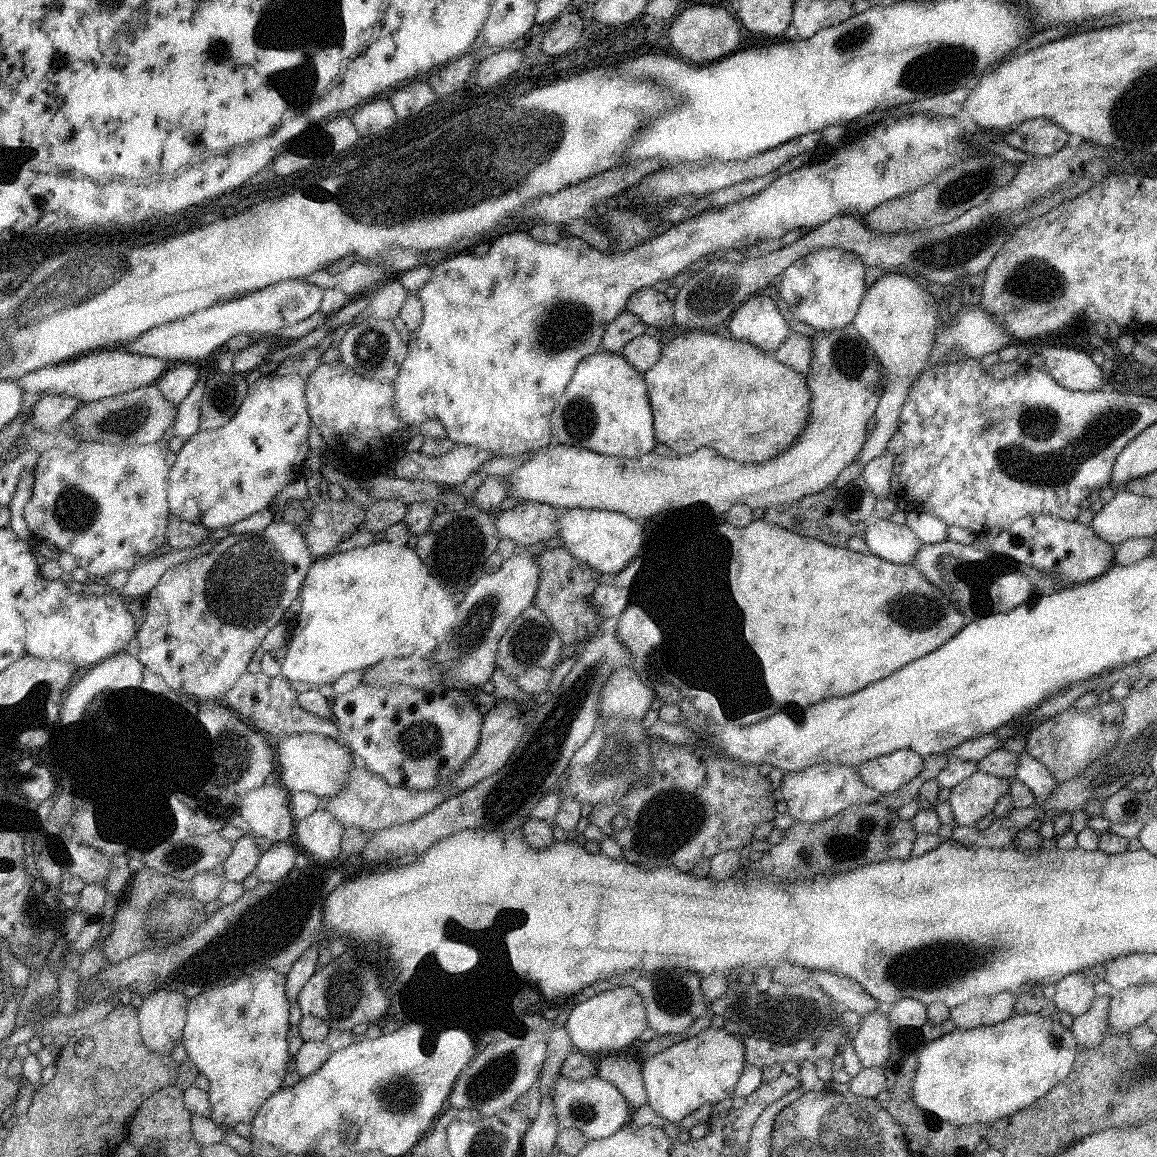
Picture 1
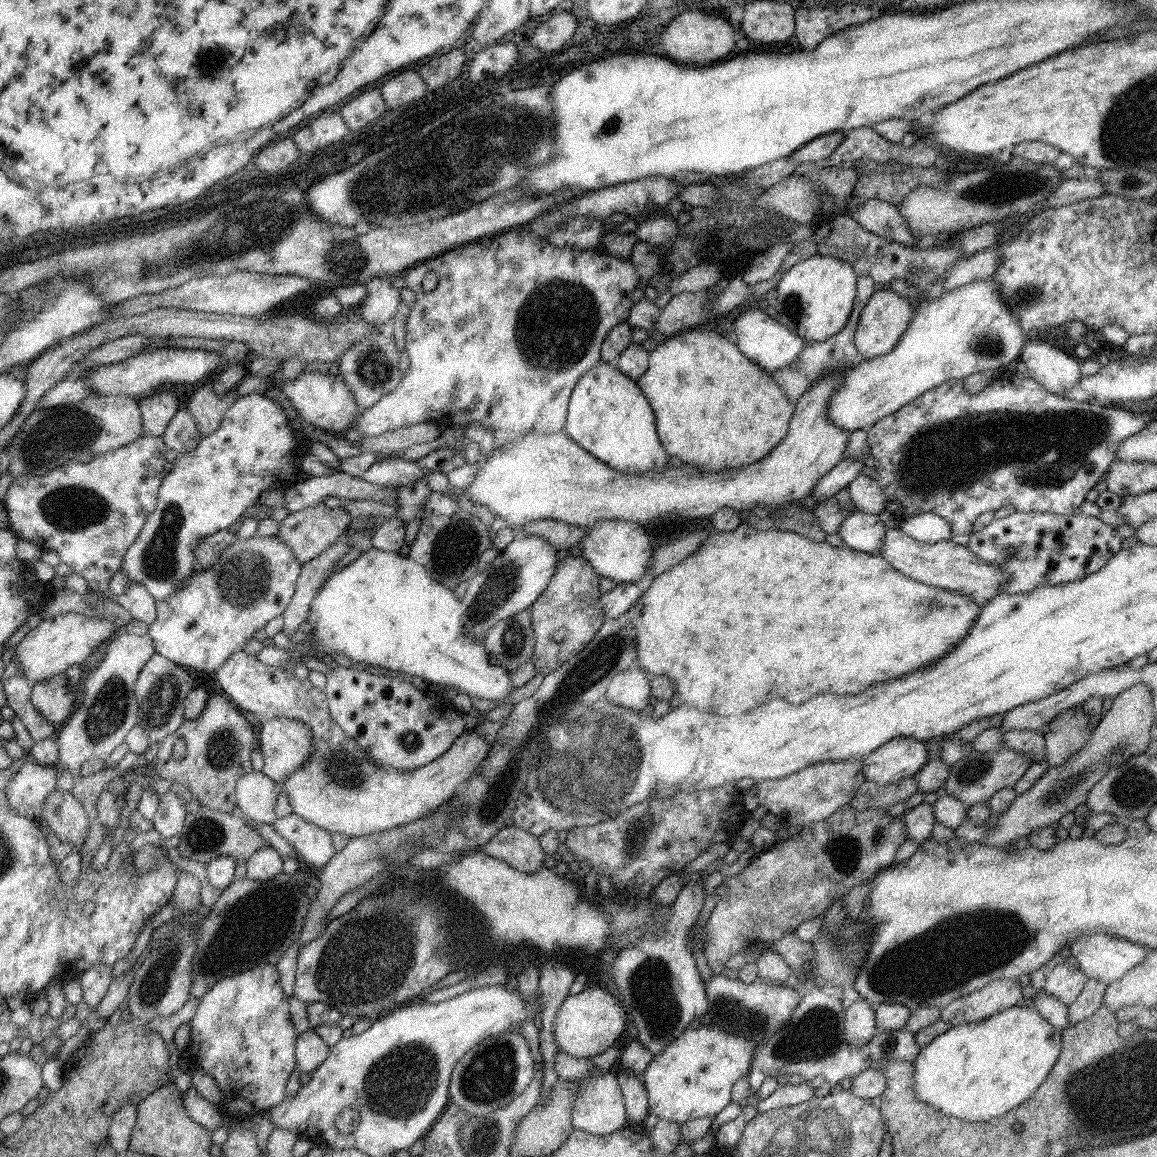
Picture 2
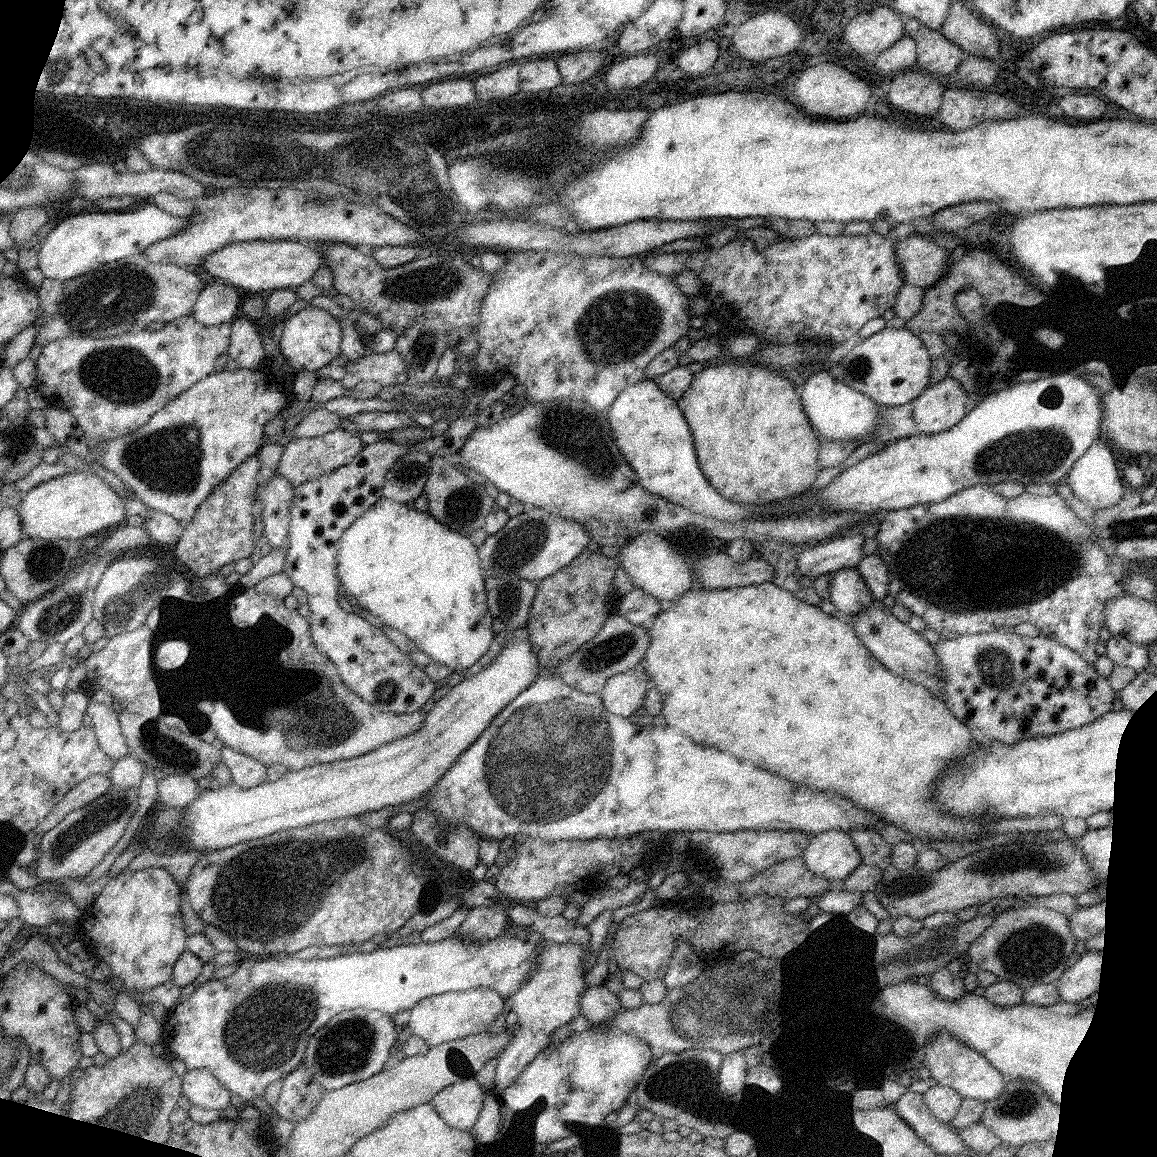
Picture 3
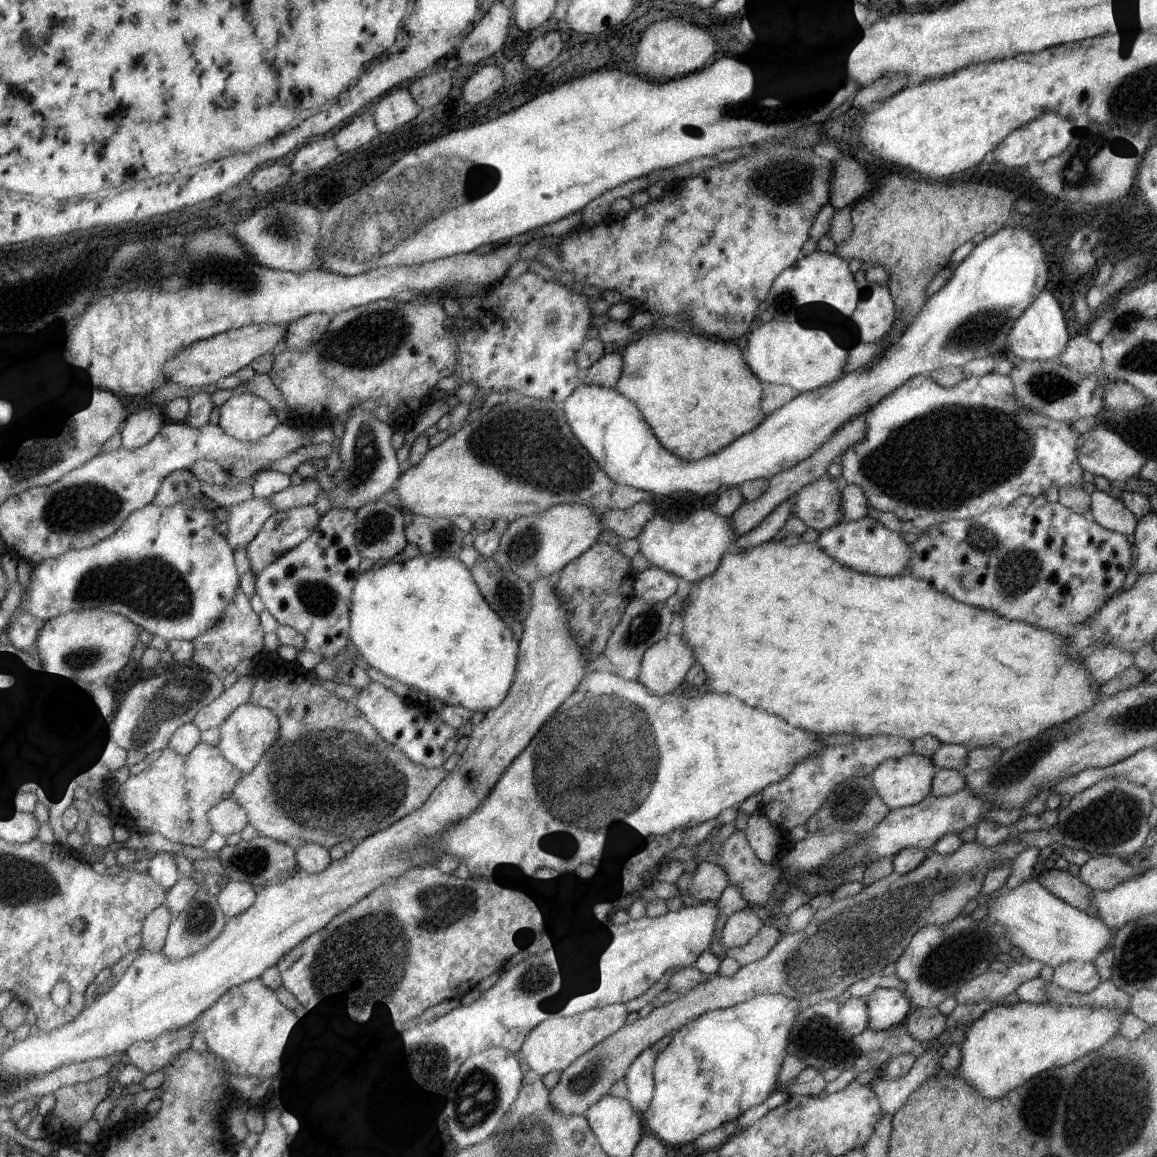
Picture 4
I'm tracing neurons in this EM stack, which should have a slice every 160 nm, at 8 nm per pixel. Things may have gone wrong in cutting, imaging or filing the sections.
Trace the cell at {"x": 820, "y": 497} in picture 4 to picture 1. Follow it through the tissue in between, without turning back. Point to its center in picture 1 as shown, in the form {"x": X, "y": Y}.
{"x": 882, "y": 538}

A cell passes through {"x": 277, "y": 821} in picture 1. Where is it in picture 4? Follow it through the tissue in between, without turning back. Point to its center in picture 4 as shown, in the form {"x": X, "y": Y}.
{"x": 230, "y": 817}

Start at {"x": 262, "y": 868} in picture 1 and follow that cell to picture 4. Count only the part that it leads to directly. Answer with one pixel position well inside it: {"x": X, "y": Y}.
{"x": 238, "y": 898}

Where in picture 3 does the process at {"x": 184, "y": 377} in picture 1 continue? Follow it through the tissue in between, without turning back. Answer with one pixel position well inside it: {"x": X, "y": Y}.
{"x": 219, "y": 305}

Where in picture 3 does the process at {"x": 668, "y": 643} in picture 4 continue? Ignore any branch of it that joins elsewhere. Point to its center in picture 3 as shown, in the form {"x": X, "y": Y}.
{"x": 621, "y": 695}

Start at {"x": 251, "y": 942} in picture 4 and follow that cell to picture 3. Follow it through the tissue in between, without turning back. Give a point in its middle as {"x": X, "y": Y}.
{"x": 403, "y": 772}

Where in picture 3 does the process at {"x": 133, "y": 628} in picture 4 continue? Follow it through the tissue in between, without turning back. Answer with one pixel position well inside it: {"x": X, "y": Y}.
{"x": 80, "y": 504}

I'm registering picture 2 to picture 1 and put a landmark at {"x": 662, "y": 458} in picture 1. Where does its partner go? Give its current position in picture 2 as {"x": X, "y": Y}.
{"x": 661, "y": 465}

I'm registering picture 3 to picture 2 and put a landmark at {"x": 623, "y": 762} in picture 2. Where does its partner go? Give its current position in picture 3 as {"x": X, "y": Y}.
{"x": 588, "y": 766}

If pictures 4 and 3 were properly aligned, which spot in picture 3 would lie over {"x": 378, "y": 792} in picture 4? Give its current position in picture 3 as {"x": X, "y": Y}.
{"x": 327, "y": 728}

